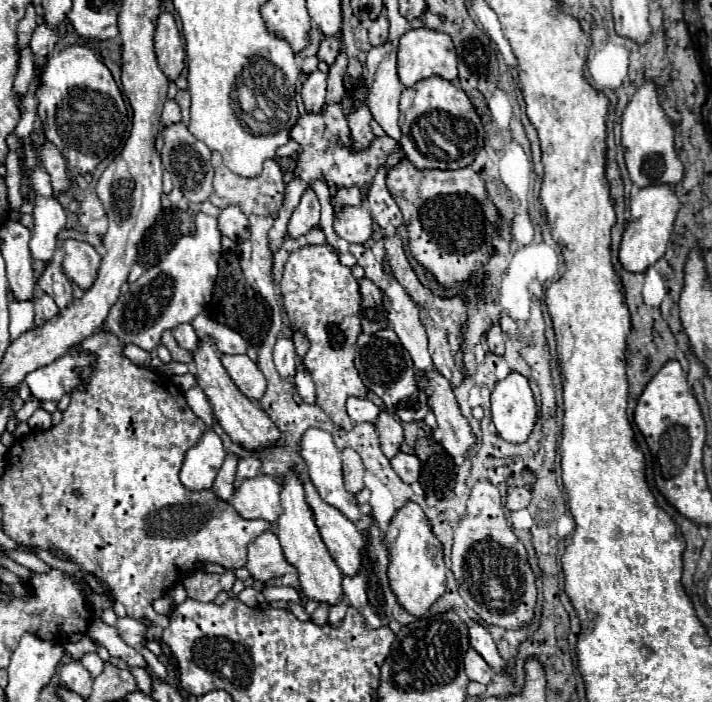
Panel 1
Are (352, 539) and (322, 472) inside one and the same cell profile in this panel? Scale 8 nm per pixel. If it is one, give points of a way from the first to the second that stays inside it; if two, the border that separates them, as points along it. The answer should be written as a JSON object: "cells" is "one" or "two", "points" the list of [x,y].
{"cells":"two","points":[[306,475],[311,479],[315,488],[317,488],[317,492],[327,504],[334,506],[349,520],[358,524]]}

